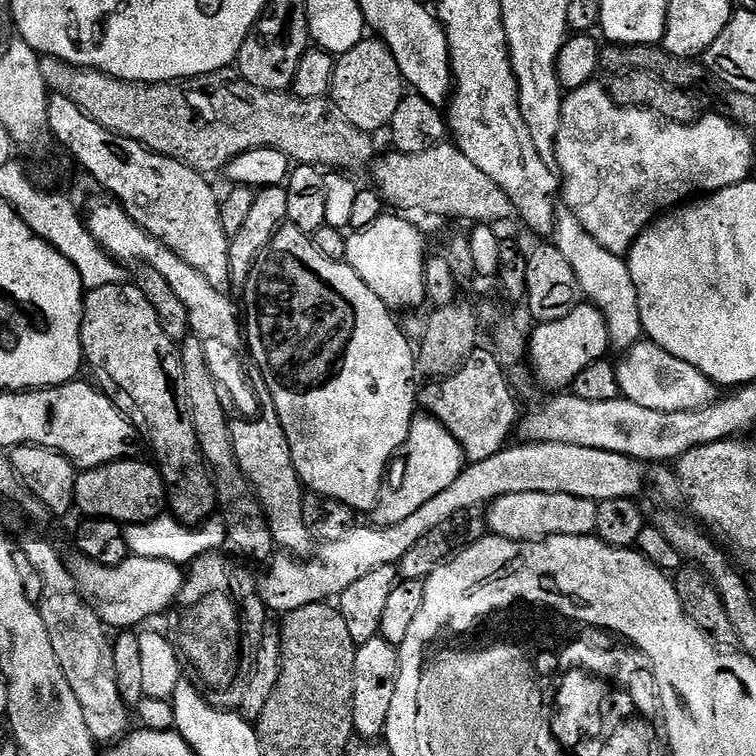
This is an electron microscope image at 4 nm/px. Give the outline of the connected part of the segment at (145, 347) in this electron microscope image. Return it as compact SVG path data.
M125 282L123 284L115 284L114 286L102 286L98 290L88 292L84 297L84 321L80 327L80 345L84 348L84 359L90 365L93 364L106 379L112 384L117 384L126 395L132 399L132 404L136 407L138 415L144 419L144 428L148 431L148 440L152 443L152 452L154 463L160 469L160 477L164 480L164 487L166 489L166 504L170 510L171 515L179 520L185 526L200 526L213 515L218 508L218 497L216 494L216 485L213 477L210 475L210 469L204 459L204 455L200 452L200 443L196 437L196 431L192 425L192 419L188 413L188 399L186 398L186 386L184 385L184 375L182 374L182 366L180 365L180 354L178 351L177 341L172 341L173 337L164 329L160 322L160 315L157 314L156 308L150 302L150 298L146 298L146 294L141 288L137 288L135 283Z

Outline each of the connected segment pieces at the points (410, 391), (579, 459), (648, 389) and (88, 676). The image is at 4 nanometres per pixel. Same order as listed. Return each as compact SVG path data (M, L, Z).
M281 226L270 238L270 242L260 252L255 264L253 264L248 280L242 289L244 304L248 307L248 320L246 316L246 348L252 351L252 360L260 367L264 375L264 384L272 395L271 407L280 419L282 430L290 442L290 454L294 458L294 466L298 470L301 481L306 485L309 493L326 498L334 498L338 502L346 502L358 514L371 513L380 501L380 494L385 487L384 471L392 460L396 451L403 449L408 442L408 435L412 429L412 421L418 416L418 383L416 384L416 372L418 376L418 356L414 351L414 344L404 337L402 329L396 325L393 309L388 308L358 278L358 274L343 259L331 260L324 256L324 252L315 244L309 233L291 226Z
M562 442L519 443L505 446L498 454L494 454L494 458L486 458L486 462L468 464L458 478L454 478L454 482L442 490L442 494L430 498L430 502L426 502L426 506L422 506L415 514L410 514L406 522L385 528L357 526L334 542L321 543L320 553L319 548L315 553L316 560L303 560L291 554L273 555L267 565L268 573L258 580L260 601L265 609L269 613L287 614L302 606L338 598L346 586L358 582L358 578L370 574L370 570L378 570L378 566L387 564L399 565L403 556L416 543L427 541L435 528L443 529L459 512L471 513L479 509L476 508L479 504L491 505L492 501L506 494L574 494L578 498L597 502L610 498L630 500L639 497L639 492L648 480L648 472L644 469L647 467L641 461L614 454L610 450Z
M647 338L641 339L621 356L624 357L618 360L616 373L623 399L646 406L646 410L693 412L699 408L709 408L718 399L718 385L706 378L702 370L690 366L690 362L682 362L682 358L674 358L674 354L662 350L662 346L653 344Z
M28 540L22 548L22 555L42 578L42 598L38 605L42 622L46 622L46 634L50 634L50 643L54 645L54 654L58 654L66 682L70 682L70 690L74 690L74 698L78 698L82 714L86 714L86 726L93 740L104 746L123 740L130 728L130 708L124 704L115 681L113 641L107 636L106 625L80 597L71 569L65 561L63 564L52 545L44 540Z

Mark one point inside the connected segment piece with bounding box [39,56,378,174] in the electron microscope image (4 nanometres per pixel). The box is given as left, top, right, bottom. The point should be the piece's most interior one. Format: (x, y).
(205, 122)

